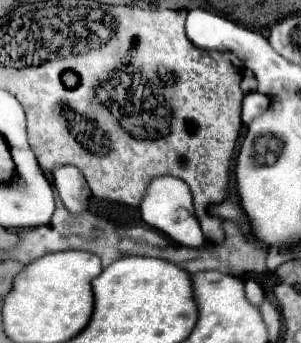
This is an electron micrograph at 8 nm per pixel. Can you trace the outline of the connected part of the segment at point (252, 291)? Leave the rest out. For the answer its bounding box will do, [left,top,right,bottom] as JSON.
[246,279,264,307]

